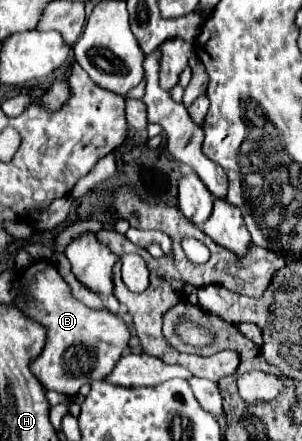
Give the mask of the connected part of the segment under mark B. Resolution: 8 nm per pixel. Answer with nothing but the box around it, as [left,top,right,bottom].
[16,260,130,396]

